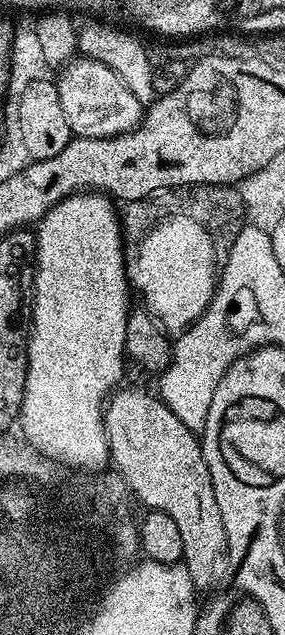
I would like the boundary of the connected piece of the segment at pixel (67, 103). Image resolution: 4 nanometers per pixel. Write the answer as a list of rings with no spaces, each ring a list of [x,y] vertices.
[[[76,57],[59,75],[55,85],[58,97],[62,97],[62,109],[66,112],[66,121],[70,121],[73,136],[111,139],[113,135],[121,135],[140,126],[145,108],[140,99],[126,89],[126,81],[122,81],[122,77],[118,77],[118,73],[105,63]]]

